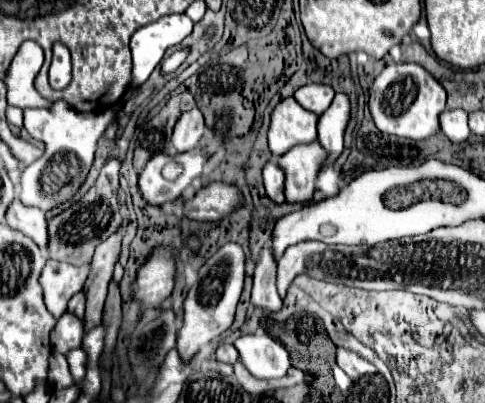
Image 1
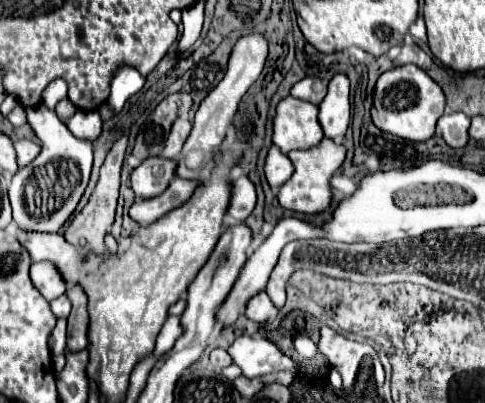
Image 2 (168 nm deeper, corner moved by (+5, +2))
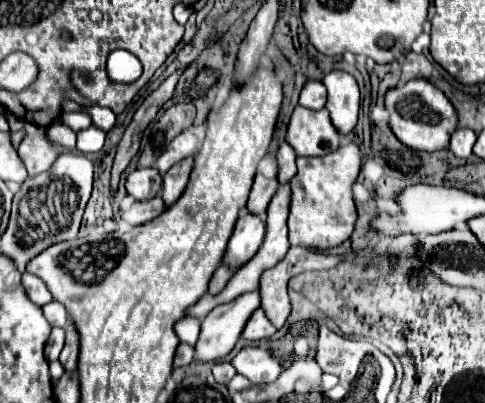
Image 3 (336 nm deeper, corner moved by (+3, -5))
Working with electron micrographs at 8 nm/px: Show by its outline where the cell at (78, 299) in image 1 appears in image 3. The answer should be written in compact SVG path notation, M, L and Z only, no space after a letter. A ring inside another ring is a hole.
M49 302L41 310L43 310L43 314L45 314L45 318L47 318L47 322L51 326L57 326L57 328L65 326L65 322L67 322L67 310L65 310L65 306L61 306L59 302Z

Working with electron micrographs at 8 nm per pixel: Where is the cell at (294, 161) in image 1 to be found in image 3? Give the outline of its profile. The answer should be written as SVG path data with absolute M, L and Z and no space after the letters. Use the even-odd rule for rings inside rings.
M349 142L321 158L297 158L297 174L291 178L289 240L307 250L331 250L351 238L357 222L357 208L351 186L361 170L361 150Z

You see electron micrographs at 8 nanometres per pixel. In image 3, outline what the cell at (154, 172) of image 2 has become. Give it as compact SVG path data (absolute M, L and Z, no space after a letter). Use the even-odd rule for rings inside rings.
M137 168L127 176L125 188L135 200L149 200L161 190L163 178L157 168Z

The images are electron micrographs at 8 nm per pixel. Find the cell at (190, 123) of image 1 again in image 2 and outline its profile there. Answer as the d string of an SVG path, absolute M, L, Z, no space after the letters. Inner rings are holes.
M175 119L161 157L165 157L165 159L175 159L175 157L179 157L185 141L187 141L187 137L189 137L189 133L191 133L191 123L189 123L187 119Z

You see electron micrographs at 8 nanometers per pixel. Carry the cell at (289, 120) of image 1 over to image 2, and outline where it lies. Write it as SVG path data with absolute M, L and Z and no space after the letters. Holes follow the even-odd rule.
M291 95L281 99L273 119L273 145L279 147L281 153L315 147L323 139L317 111L313 103L305 103Z

